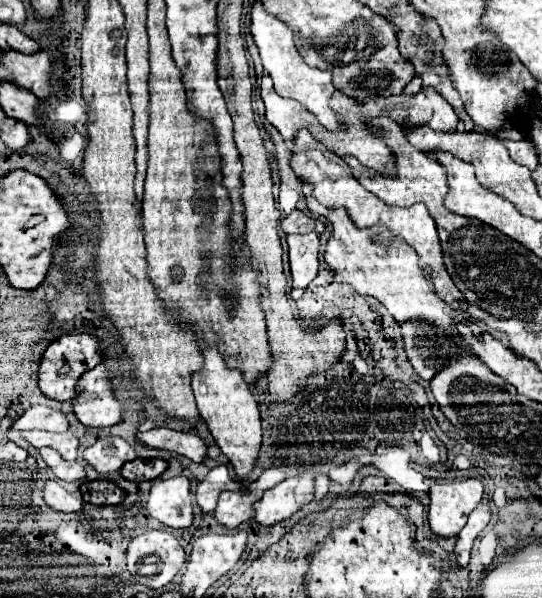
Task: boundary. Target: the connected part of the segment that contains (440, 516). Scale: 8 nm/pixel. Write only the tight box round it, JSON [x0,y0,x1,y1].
[429,478,483,536]

